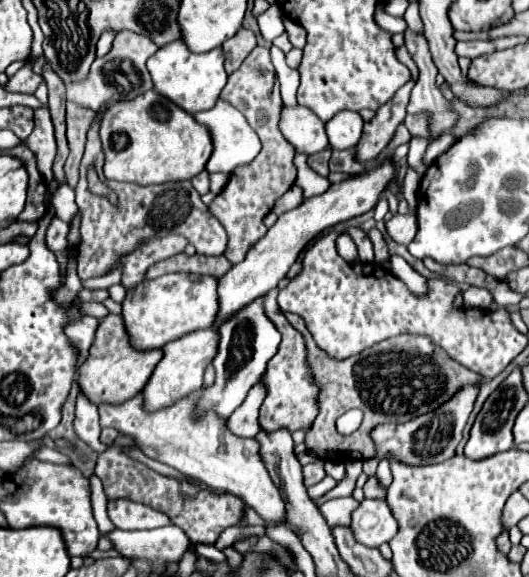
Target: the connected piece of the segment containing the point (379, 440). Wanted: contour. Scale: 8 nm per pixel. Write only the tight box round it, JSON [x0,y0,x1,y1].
[371,385,479,465]

